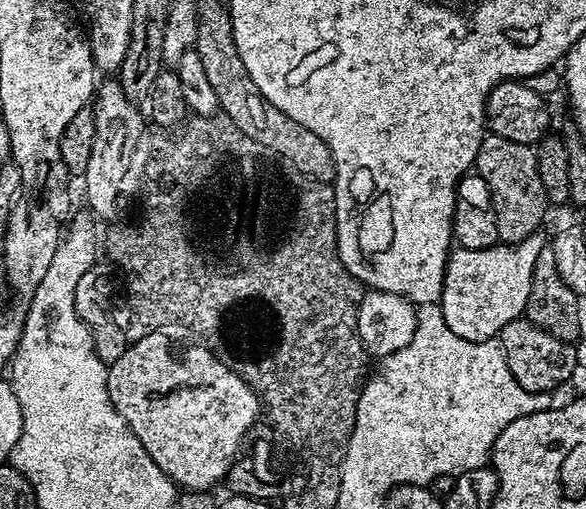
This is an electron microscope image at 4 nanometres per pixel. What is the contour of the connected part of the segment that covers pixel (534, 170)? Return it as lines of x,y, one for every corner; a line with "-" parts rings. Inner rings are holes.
486,135
479,146
475,172
487,182
495,206
495,218
501,224
536,224
540,229
546,223
545,211
550,211
551,205
539,176
537,153
529,147
523,140

